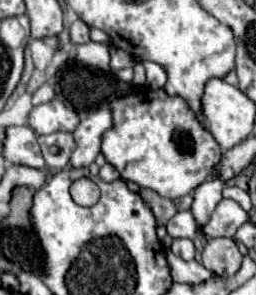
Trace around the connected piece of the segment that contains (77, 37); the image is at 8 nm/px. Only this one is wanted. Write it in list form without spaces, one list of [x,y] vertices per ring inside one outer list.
[[[75,20],[71,24],[71,28],[69,28],[69,34],[71,34],[71,42],[73,44],[89,42],[89,26],[83,20]]]

